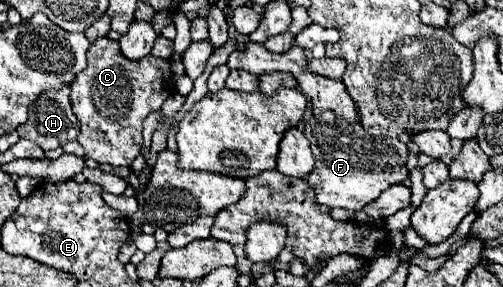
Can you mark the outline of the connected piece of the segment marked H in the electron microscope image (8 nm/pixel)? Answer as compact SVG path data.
M70 86L58 92L42 94L32 106L28 120L18 128L20 138L36 142L42 150L62 148L66 142L76 140L80 124L70 108Z

